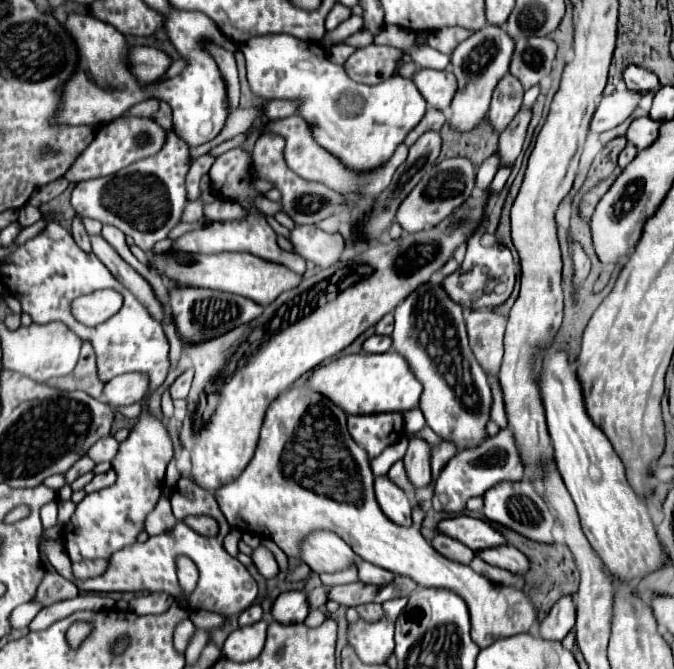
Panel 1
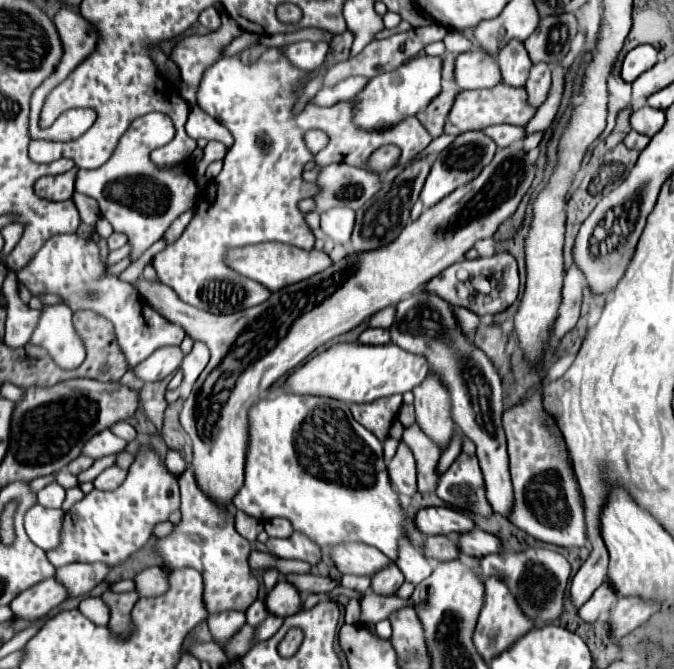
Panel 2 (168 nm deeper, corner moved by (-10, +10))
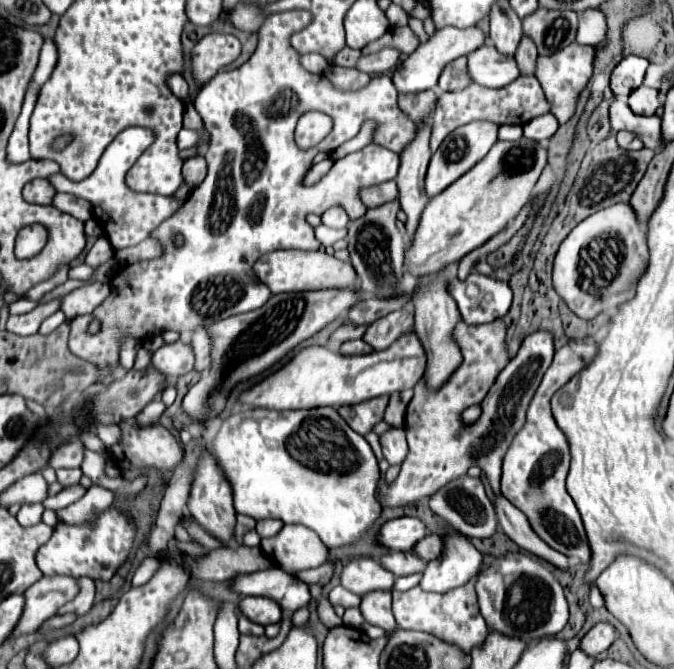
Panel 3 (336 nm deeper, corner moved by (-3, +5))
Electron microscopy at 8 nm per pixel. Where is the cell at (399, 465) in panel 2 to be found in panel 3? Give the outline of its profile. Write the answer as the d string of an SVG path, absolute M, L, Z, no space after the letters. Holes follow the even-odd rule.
M393 428L381 436L381 446L383 446L383 456L391 466L401 466L403 458L407 458L407 442L405 442L405 432L401 428Z

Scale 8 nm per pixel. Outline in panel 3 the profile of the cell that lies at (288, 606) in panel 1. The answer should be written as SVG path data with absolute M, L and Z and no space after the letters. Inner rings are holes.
M247 596L239 602L239 610L253 622L267 626L267 624L277 624L281 622L281 608L275 600L271 598L257 598L257 596Z

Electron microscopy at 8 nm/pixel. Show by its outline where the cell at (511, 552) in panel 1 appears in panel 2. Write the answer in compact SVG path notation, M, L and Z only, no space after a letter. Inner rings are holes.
M472 529L468 533L462 533L458 535L458 549L462 551L462 555L468 555L468 557L484 557L488 553L496 553L502 549L500 545L500 539L486 533L486 531L480 531L480 529Z

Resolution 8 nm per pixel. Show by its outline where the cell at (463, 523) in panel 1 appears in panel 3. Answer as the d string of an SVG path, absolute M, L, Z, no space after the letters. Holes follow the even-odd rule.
M403 516L403 518L387 522L381 528L379 542L395 550L413 550L415 544L425 536L427 536L427 528L419 518Z

